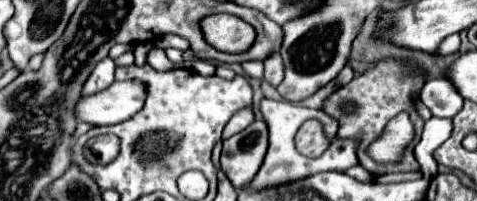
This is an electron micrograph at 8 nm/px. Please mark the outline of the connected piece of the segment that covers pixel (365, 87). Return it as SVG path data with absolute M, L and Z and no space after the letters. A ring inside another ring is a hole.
M383 61L379 63L377 67L365 71L363 75L355 77L351 83L339 87L337 91L333 91L325 101L323 101L323 107L321 111L325 111L329 117L337 119L339 121L339 131L336 135L339 135L341 139L353 139L357 143L357 159L361 163L363 169L367 169L373 177L379 177L379 175L387 175L387 173L395 173L395 171L419 171L419 163L415 161L415 155L413 155L413 147L415 143L418 143L424 120L417 115L415 107L413 107L413 97L420 97L420 92L425 83L423 79L423 73L411 65L403 65L399 61ZM343 101L351 101L355 105L355 115L341 115L339 111L339 105ZM399 108L408 108L410 112L410 120L414 124L414 139L411 141L411 145L405 149L405 155L403 159L397 163L397 165L377 165L373 163L367 155L365 155L365 149L367 145L383 131L383 125L397 115Z

